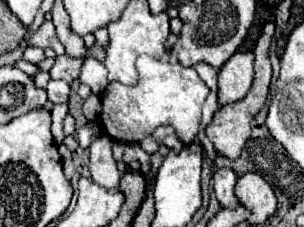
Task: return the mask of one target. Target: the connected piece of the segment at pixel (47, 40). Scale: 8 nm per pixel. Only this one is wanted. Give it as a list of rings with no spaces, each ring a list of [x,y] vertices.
[[[44,21],[38,31],[34,31],[28,39],[28,45],[32,47],[40,47],[40,49],[46,49],[46,47],[52,47],[56,51],[56,55],[64,55],[64,47],[62,43],[58,41],[56,37],[56,31],[54,31],[54,25],[52,21]]]

